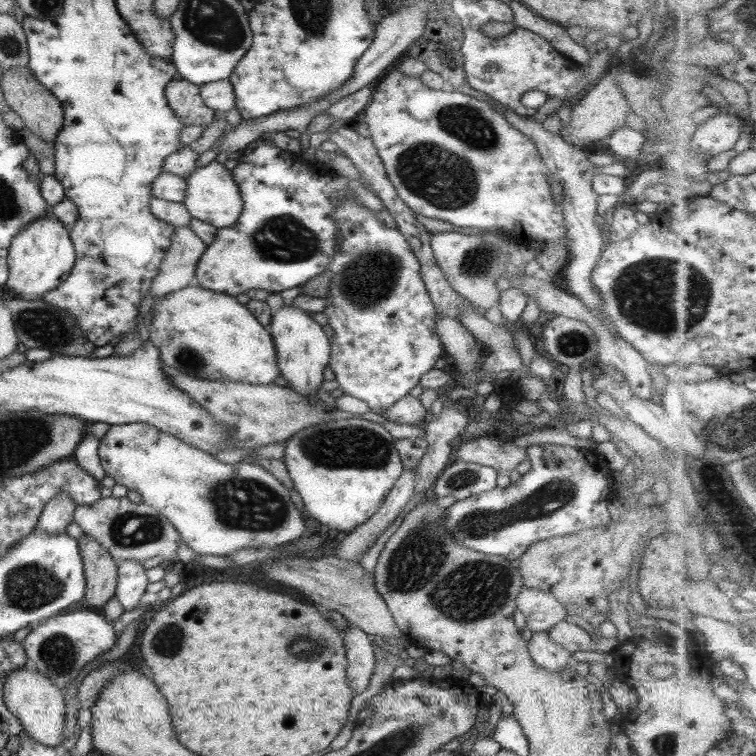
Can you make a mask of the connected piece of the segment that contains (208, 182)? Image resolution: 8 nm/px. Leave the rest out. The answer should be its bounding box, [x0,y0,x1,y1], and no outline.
[182,161,244,229]

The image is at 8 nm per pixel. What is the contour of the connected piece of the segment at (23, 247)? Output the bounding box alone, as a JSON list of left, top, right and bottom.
[5,206,75,299]

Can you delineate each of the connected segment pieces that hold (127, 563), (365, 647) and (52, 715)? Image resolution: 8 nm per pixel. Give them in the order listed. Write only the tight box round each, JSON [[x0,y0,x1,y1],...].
[[116,560,148,610],[342,625,375,696],[3,665,66,749]]

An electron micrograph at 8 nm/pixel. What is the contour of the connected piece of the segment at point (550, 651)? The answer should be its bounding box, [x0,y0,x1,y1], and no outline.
[528,632,572,673]

